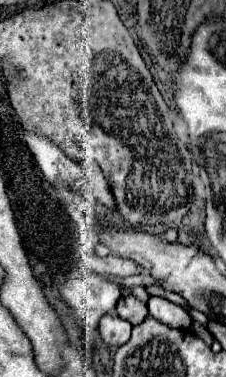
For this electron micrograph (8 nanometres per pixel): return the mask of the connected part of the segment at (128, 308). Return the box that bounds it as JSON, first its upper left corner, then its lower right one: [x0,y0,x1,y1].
[116,296,148,326]

